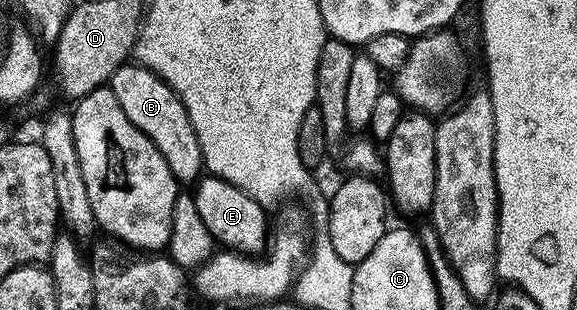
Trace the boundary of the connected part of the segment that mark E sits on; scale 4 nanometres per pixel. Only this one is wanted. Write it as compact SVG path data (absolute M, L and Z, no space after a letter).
M209 174L203 175L193 185L192 195L200 219L204 221L204 226L208 226L208 234L212 234L214 241L223 249L253 257L267 251L272 224L271 221L266 221L267 209L260 202L256 202L256 198L232 186L232 182Z

